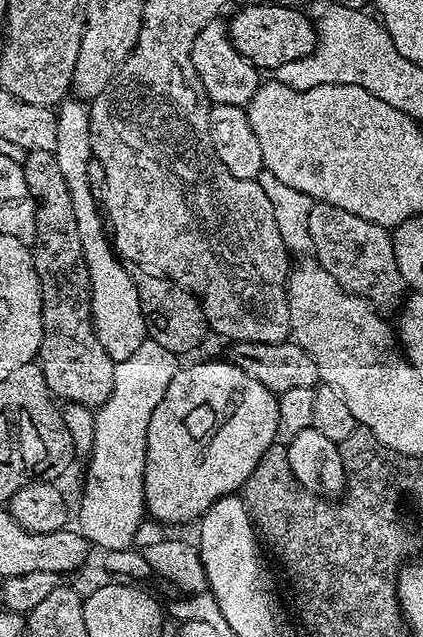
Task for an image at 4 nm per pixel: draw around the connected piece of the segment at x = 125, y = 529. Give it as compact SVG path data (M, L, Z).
M150 338L143 340L129 358L118 361L113 374L113 390L110 398L94 409L96 429L93 437L93 448L85 466L84 498L81 499L81 512L77 528L97 549L104 548L111 552L104 558L103 564L115 578L130 578L135 582L152 579L153 573L149 562L137 547L127 548L135 540L139 527L145 517L145 458L147 457L147 431L149 418L153 418L153 410L157 410L157 402L165 398L165 390L169 390L169 382L173 382L175 373L181 367L180 357L174 352L165 350L165 346L157 346Z

